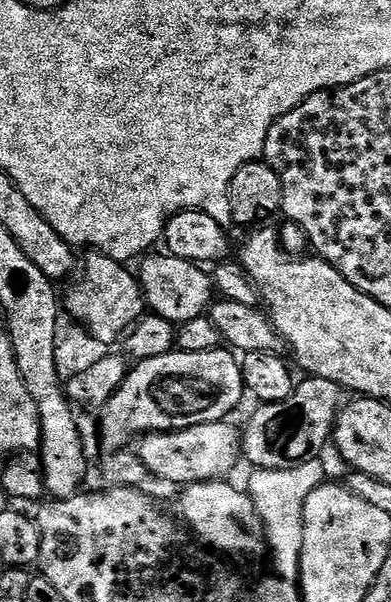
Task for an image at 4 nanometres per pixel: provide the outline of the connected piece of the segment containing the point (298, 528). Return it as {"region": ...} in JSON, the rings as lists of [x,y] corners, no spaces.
{"region":[[[318,459],[297,465],[293,469],[258,469],[247,492],[253,499],[253,511],[259,518],[267,549],[273,552],[273,569],[287,585],[297,585],[301,575],[301,536],[303,535],[303,507],[307,495],[326,484],[324,460]]]}

